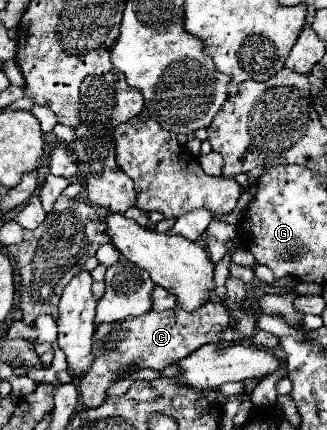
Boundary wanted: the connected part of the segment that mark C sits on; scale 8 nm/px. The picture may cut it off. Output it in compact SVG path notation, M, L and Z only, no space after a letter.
M207 301L197 311L183 311L181 307L157 313L149 311L137 319L127 319L121 323L105 323L99 325L93 335L93 367L91 371L79 381L79 391L83 397L83 403L87 407L99 407L105 401L105 391L111 383L117 379L117 371L139 365L149 367L155 371L165 369L173 361L179 361L187 357L189 353L197 351L197 347L211 343L215 339L221 339L223 329L229 327L229 311L221 301Z

